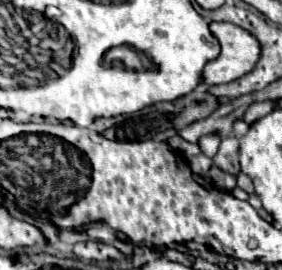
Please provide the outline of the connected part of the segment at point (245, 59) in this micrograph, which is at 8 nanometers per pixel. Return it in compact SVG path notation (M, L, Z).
M210 23L210 31L218 37L222 53L218 59L210 61L204 67L204 83L220 85L230 83L234 79L244 77L252 67L256 67L256 59L260 59L260 43L256 43L254 35L248 35L242 27L234 23Z

